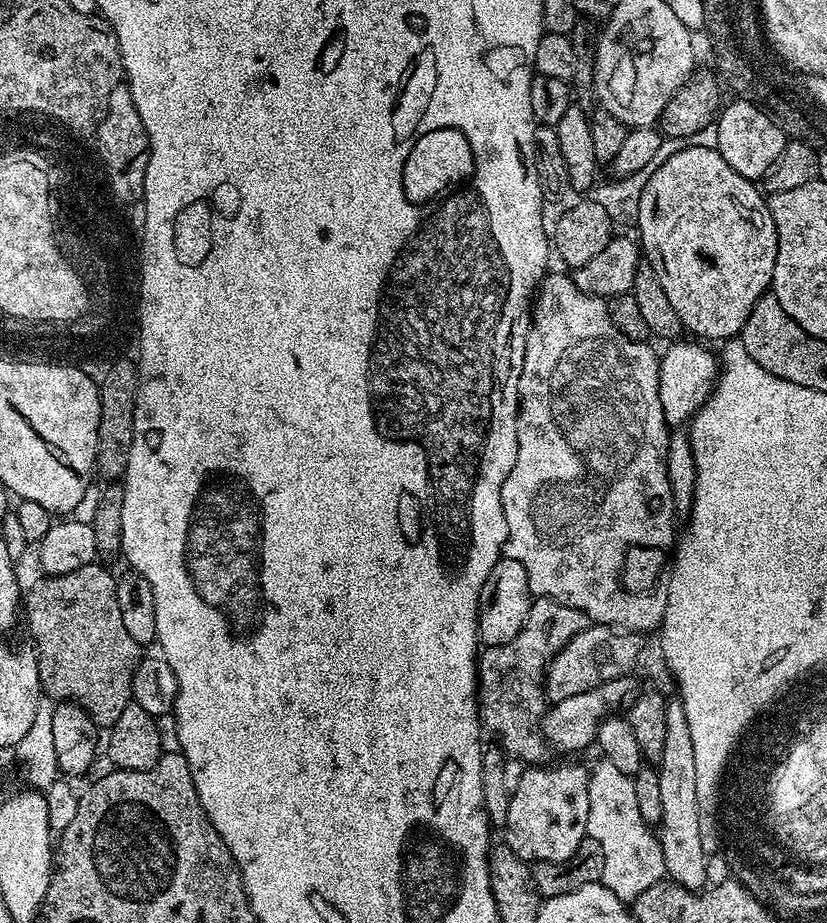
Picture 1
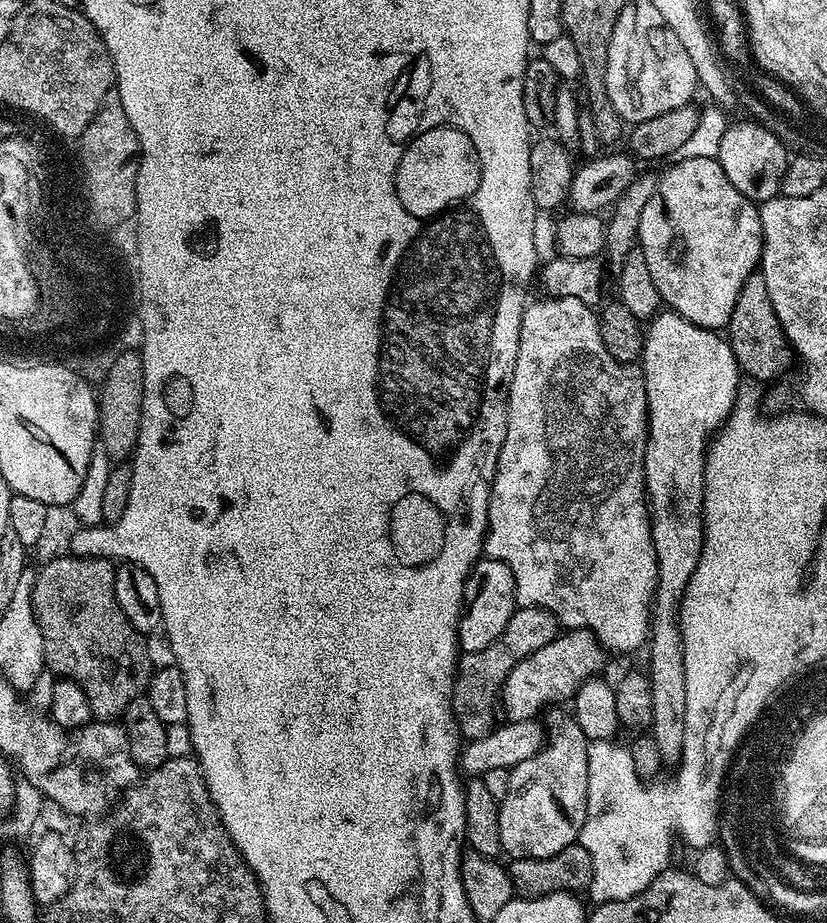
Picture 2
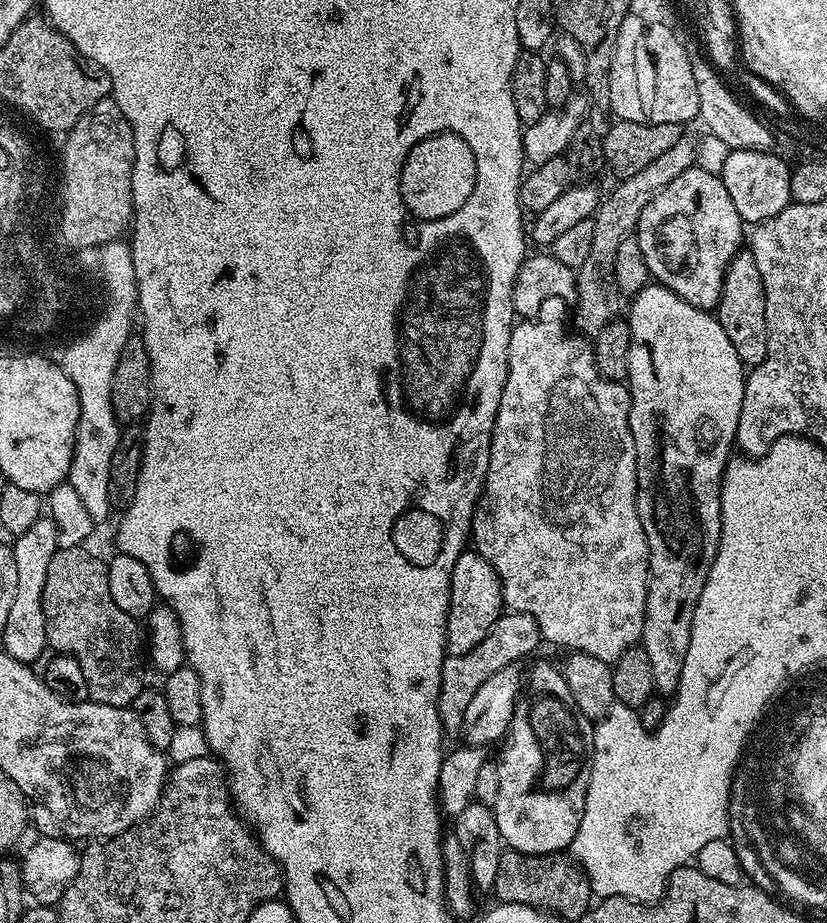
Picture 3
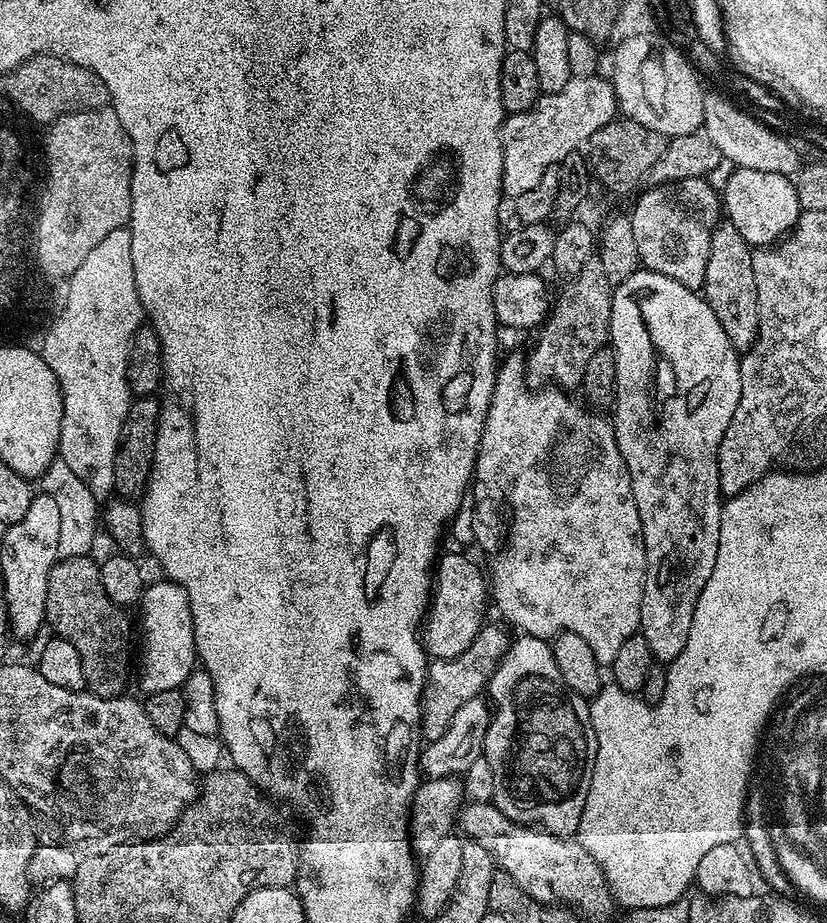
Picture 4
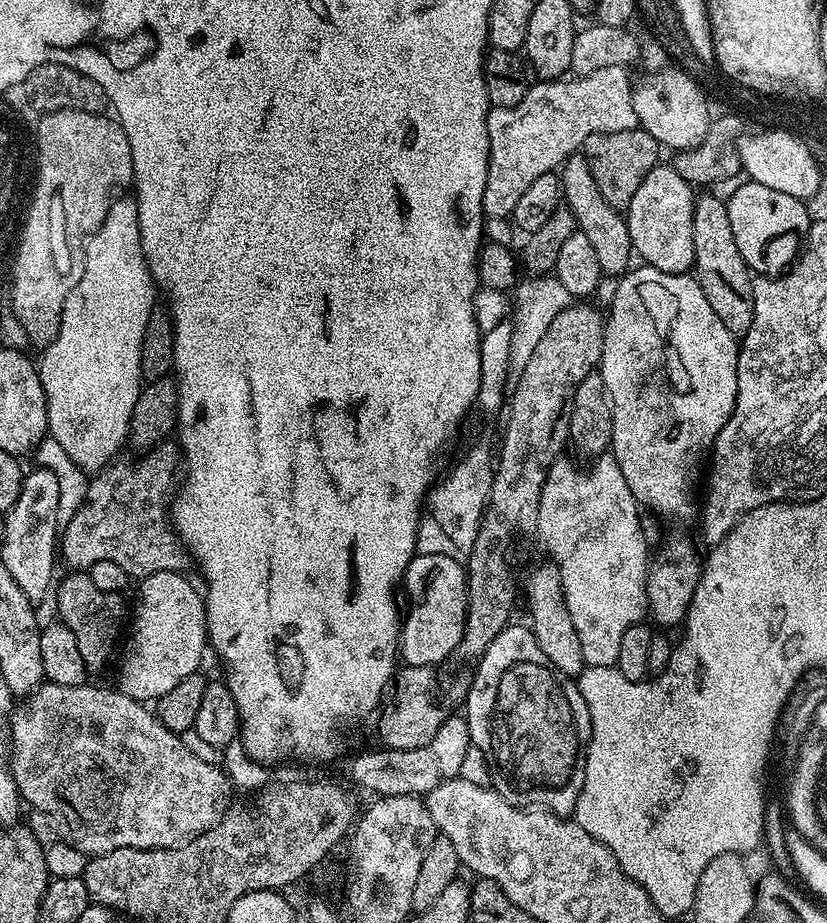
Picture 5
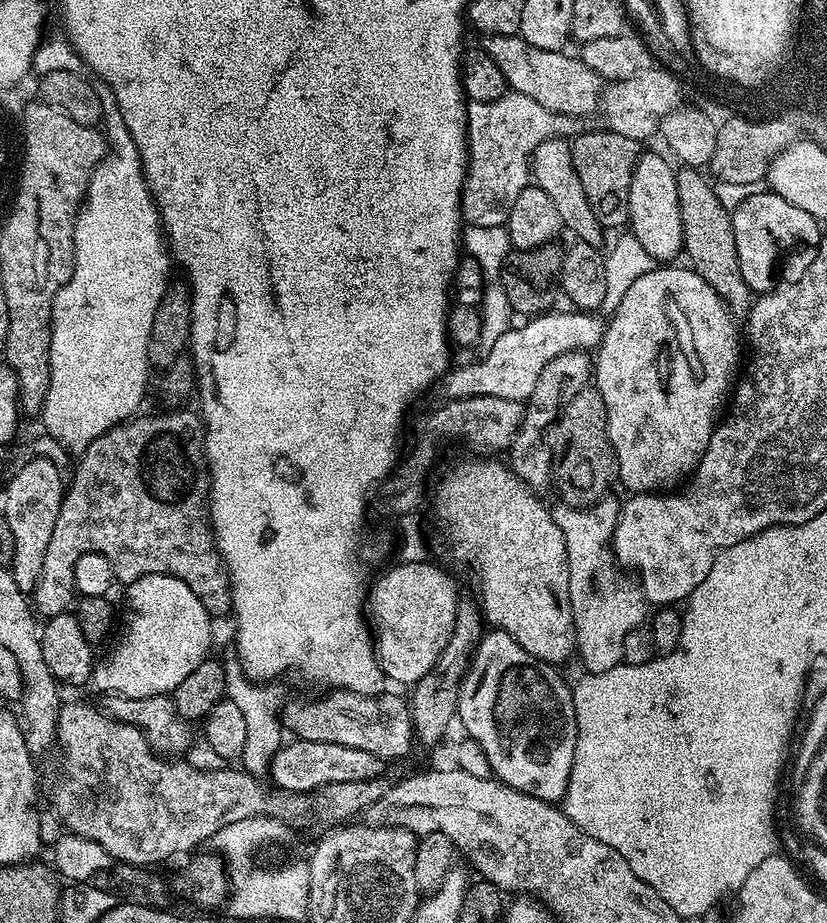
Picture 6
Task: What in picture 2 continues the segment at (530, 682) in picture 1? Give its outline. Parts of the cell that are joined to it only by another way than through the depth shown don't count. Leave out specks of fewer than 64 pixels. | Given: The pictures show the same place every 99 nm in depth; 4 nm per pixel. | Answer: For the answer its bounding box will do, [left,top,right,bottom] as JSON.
[452,607,558,741]

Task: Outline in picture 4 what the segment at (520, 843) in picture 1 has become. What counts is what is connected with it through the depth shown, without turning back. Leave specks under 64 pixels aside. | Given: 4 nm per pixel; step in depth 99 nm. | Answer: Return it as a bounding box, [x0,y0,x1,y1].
[482,634,596,838]

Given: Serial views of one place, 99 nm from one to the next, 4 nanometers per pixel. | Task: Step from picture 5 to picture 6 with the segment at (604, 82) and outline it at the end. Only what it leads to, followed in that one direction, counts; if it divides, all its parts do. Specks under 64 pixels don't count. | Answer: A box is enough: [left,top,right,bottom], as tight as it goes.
[460,66,681,228]

